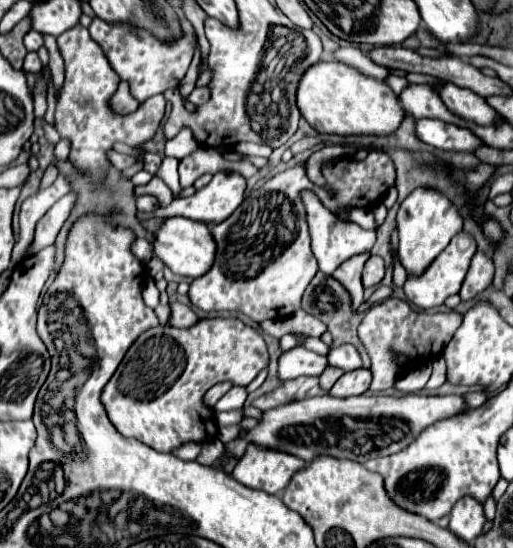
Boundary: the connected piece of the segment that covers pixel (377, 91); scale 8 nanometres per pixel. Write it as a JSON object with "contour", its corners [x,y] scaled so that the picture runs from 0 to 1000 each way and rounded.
{"contour":[[[618,113],[618,120],[602,120],[579,157],[579,197],[618,241],[665,248],[762,245],[770,234],[778,234],[789,208],[778,179],[750,150],[719,142],[669,113]]]}

